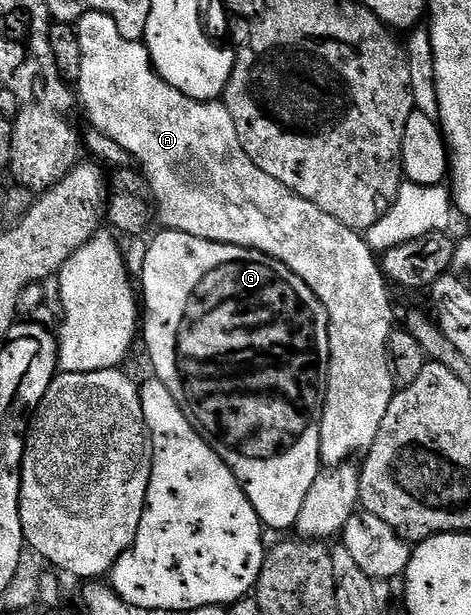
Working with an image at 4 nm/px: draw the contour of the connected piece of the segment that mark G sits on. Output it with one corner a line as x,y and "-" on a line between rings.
162,229
160,233
149,238
147,260
143,260
143,268
139,275
139,290
143,295
143,340
145,336
145,350
149,353
150,364
153,365
152,373
163,384
167,384
167,388
171,388
171,396
175,396
175,400
189,415
193,425
209,439
213,451
225,461
227,468
231,468
247,500
251,500
255,512
261,517
262,527
292,531
299,520
299,512
303,509
303,500
306,499
307,492
315,483
317,474
323,470
319,432
329,375
327,312
319,296
315,296
315,292
311,292
311,288
307,288
307,284
303,284
303,280
299,280
299,276
295,276
295,272
291,272
287,264
263,252
232,246
226,242
212,242
178,230

